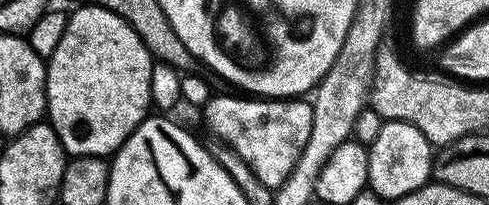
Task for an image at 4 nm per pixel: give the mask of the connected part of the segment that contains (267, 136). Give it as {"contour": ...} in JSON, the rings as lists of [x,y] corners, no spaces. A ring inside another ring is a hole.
{"contour":[[[220,94],[208,99],[202,108],[204,122],[212,129],[212,138],[229,146],[250,166],[250,172],[270,187],[282,185],[294,172],[306,140],[310,140],[312,103],[308,100],[261,100],[256,96]]]}

